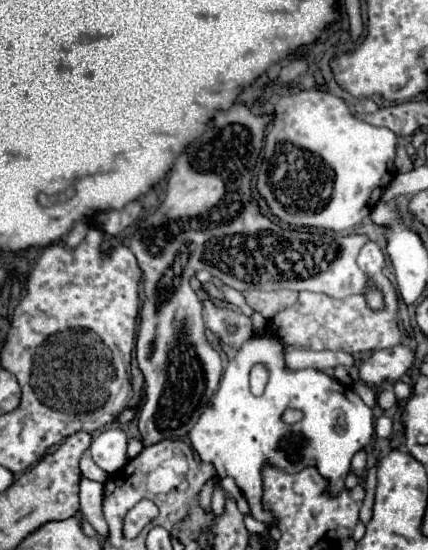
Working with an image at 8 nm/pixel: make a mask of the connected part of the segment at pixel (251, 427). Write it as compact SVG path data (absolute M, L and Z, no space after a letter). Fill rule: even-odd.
M267 334L251 336L243 342L235 358L229 360L211 404L189 432L189 440L199 458L211 462L219 478L233 478L251 506L251 516L267 526L275 526L275 518L261 504L261 472L265 466L275 466L287 474L313 466L327 480L327 494L333 498L343 490L351 458L367 448L371 438L373 412L355 390L327 376L323 370L287 368L283 342ZM255 364L265 364L269 370L269 382L261 396L253 396L249 390L249 374ZM289 408L301 410L303 420L295 424L283 422L283 412Z

